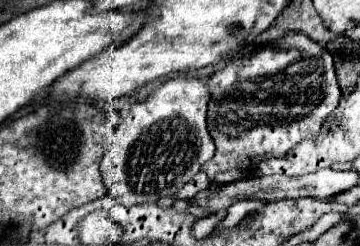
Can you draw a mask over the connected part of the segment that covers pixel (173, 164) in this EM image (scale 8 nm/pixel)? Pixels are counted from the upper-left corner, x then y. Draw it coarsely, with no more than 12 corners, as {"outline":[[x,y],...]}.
{"outline":[[208,86],[132,104],[102,158],[122,206],[174,196],[214,156]]}

